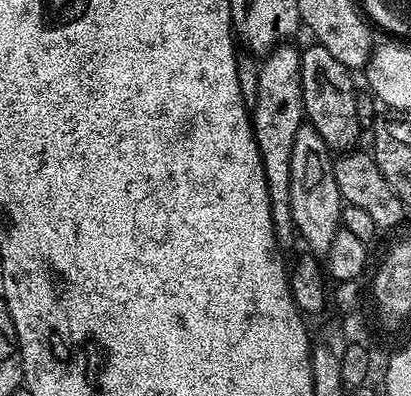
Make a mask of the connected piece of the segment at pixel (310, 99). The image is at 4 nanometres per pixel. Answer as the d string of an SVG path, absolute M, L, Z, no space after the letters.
M310 44L301 50L301 88L305 101L304 117L314 126L333 152L349 152L354 149L357 137L363 134L356 115L358 91L353 90L353 78L349 67L339 64L327 48Z

